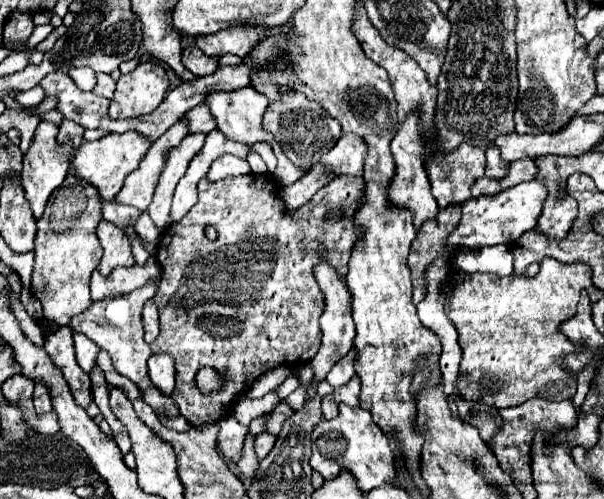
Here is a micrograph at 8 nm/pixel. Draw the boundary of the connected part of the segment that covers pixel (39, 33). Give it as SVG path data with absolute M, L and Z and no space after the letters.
M47 24L47 26L35 26L35 30L33 30L33 34L29 36L29 40L25 42L25 44L39 44L41 40L45 40L47 38L47 34L53 30L53 26L51 24Z

